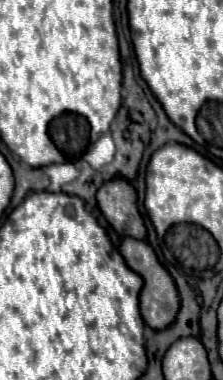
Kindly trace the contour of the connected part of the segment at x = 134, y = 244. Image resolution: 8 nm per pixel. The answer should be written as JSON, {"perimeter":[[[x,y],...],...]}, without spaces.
{"perimeter":[[[125,238],[119,250],[121,250],[121,254],[123,254],[127,266],[129,266],[131,270],[135,270],[137,274],[141,274],[143,280],[145,280],[143,290],[141,290],[141,314],[143,314],[145,322],[147,322],[151,328],[155,328],[155,330],[167,328],[167,326],[175,320],[175,316],[177,316],[177,312],[179,312],[177,286],[175,286],[171,274],[161,266],[161,262],[157,260],[155,250],[153,250],[147,242],[143,242],[143,240]]]}

